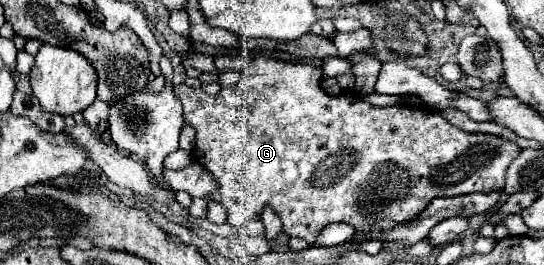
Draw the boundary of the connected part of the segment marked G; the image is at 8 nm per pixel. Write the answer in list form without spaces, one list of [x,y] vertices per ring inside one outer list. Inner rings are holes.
[[[257,55],[250,59],[245,68],[242,68],[243,76],[235,86],[223,88],[217,96],[205,94],[201,88],[189,88],[185,84],[175,86],[175,94],[179,96],[183,104],[183,118],[195,128],[197,132],[197,146],[193,150],[193,158],[205,166],[217,180],[217,190],[209,194],[209,200],[219,202],[227,210],[227,224],[231,226],[245,226],[245,222],[255,220],[257,216],[263,214],[265,206],[271,206],[273,212],[281,218],[283,230],[289,236],[299,236],[305,238],[309,245],[317,238],[319,230],[333,224],[333,222],[345,222],[355,228],[357,234],[367,234],[367,232],[389,232],[399,224],[415,220],[425,206],[439,196],[461,196],[461,194],[473,194],[473,192],[495,192],[503,190],[505,186],[505,170],[507,166],[521,154],[521,146],[513,140],[501,138],[501,136],[491,136],[491,134],[467,134],[455,126],[451,126],[447,120],[443,120],[437,112],[423,110],[417,106],[373,106],[355,92],[343,92],[337,96],[325,94],[321,88],[322,71],[311,64],[289,64],[283,60],[267,58],[264,55]]]

